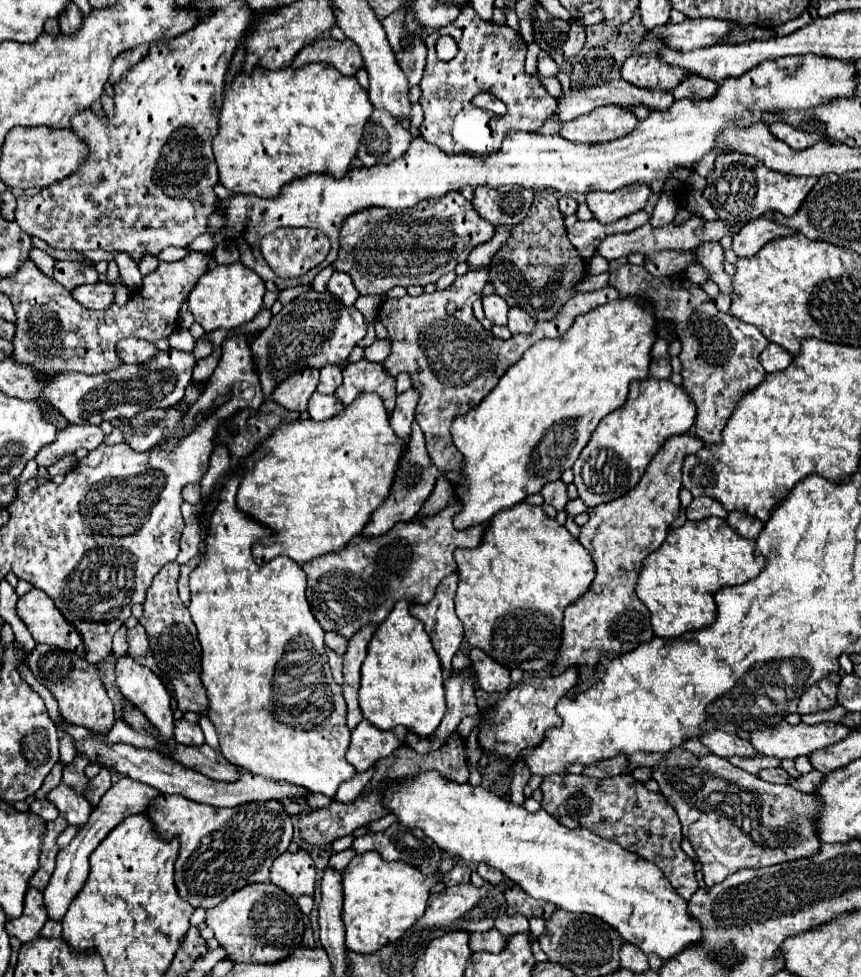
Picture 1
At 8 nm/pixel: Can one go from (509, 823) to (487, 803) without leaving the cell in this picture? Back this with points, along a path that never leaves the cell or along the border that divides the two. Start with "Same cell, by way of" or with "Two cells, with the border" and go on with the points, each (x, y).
Same cell, by way of (508, 821)

